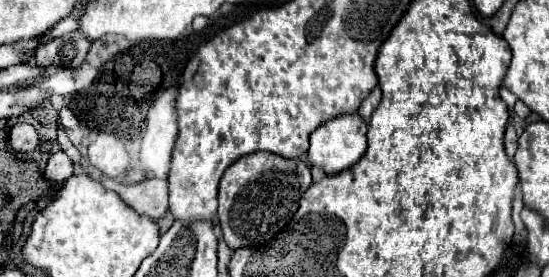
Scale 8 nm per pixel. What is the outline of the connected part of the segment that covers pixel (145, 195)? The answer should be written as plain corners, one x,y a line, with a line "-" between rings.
105,177
103,185
119,193
119,197
137,213
151,219
161,219
167,211
167,181
145,179
137,185
123,185
115,179

